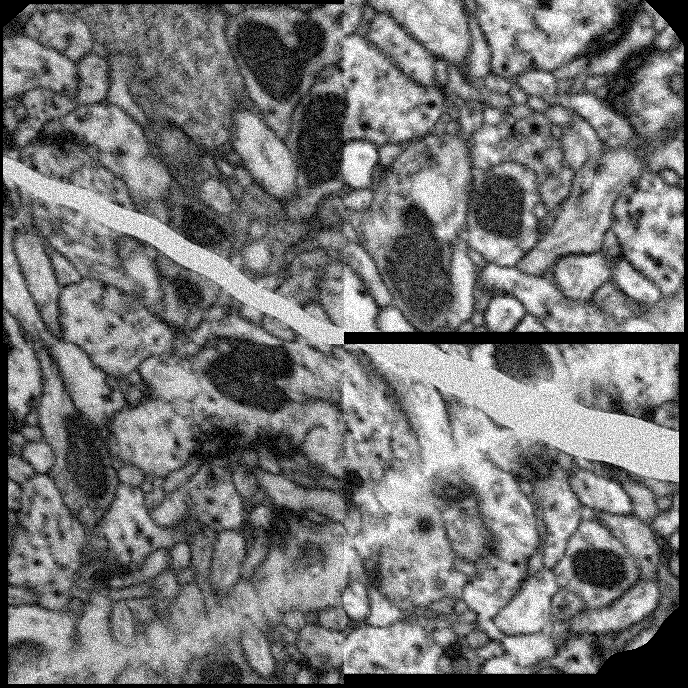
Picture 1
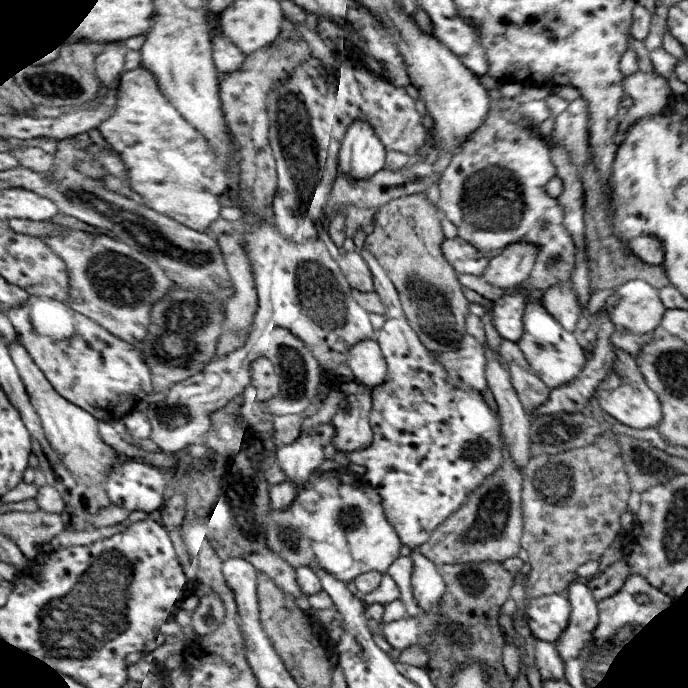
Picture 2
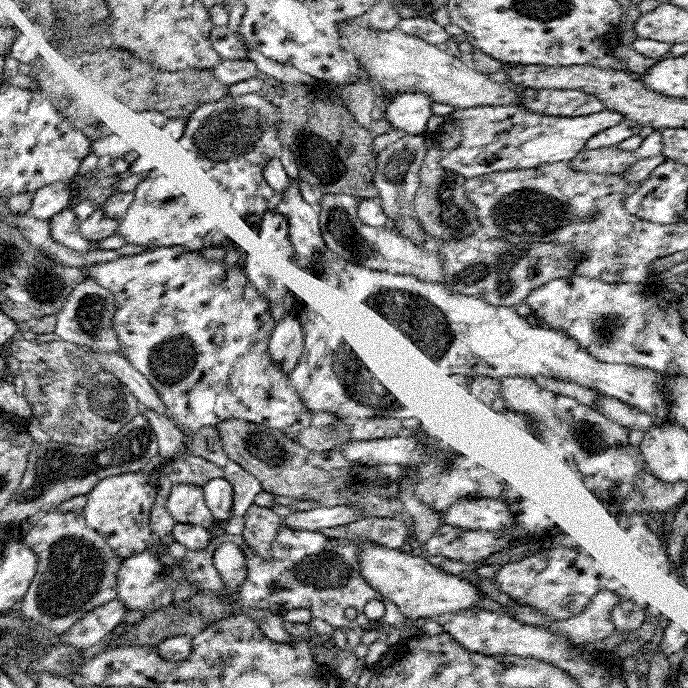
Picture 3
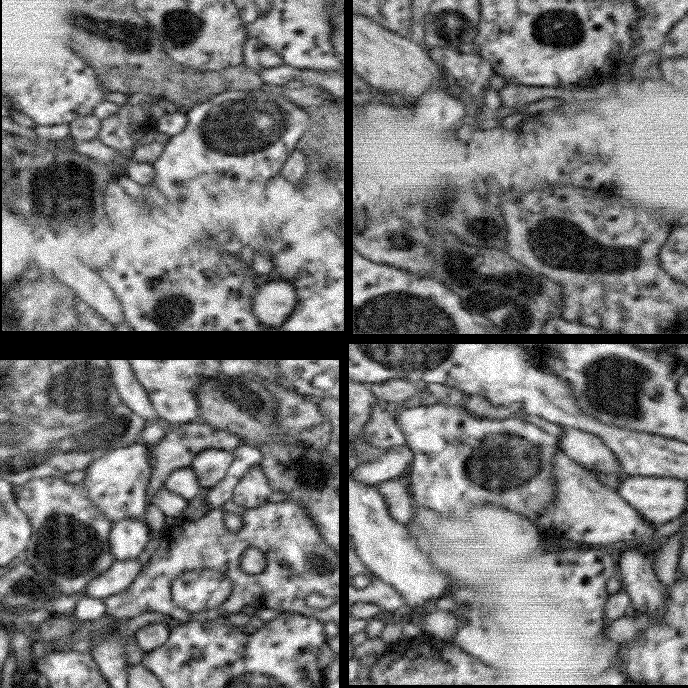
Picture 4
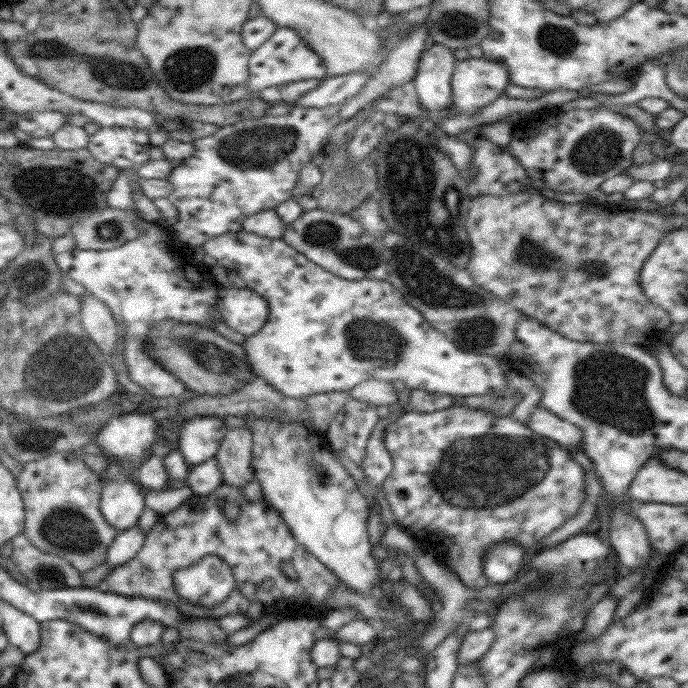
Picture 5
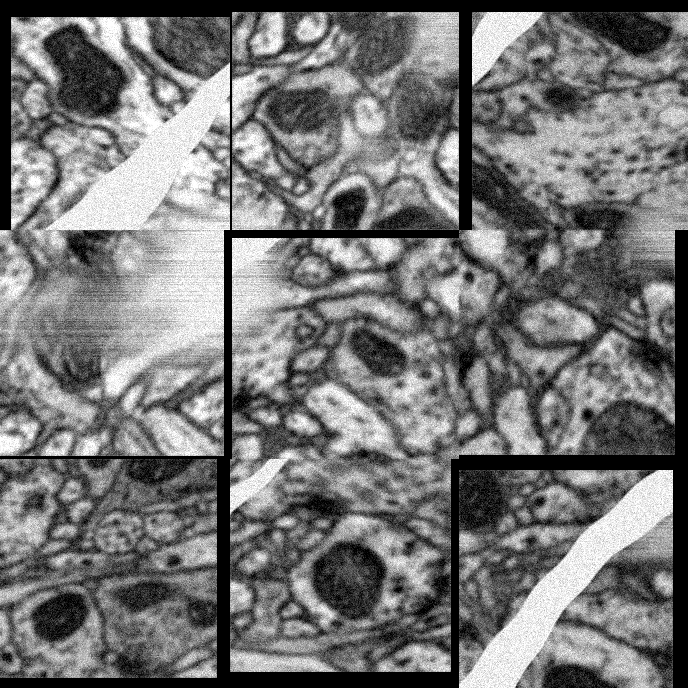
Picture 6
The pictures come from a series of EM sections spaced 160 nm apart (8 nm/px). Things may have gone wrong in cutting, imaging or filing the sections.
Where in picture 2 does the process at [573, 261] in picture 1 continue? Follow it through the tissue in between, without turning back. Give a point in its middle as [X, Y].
[559, 302]

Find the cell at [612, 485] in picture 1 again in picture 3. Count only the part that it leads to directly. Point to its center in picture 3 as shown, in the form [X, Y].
[124, 506]

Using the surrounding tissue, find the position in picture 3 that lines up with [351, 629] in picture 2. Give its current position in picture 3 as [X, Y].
[90, 163]

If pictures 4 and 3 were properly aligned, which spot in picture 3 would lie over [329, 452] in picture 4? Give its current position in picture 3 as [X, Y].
[324, 478]

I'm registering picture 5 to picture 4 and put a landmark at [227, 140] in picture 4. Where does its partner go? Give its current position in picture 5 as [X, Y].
[238, 162]

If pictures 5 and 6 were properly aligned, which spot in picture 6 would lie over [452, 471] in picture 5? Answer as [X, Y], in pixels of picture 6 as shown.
[659, 446]

